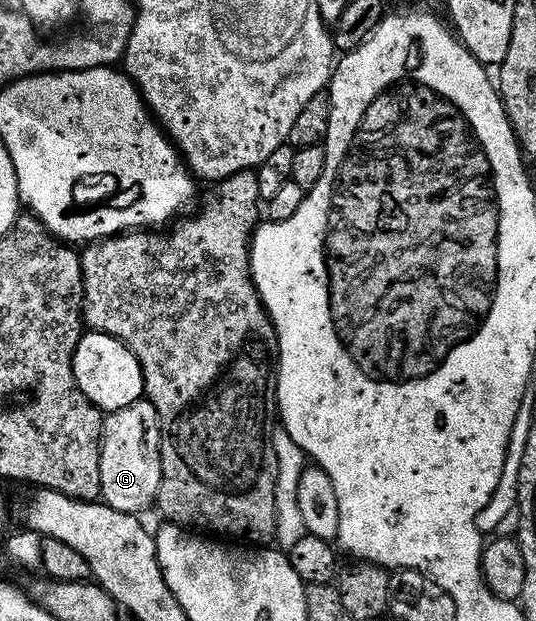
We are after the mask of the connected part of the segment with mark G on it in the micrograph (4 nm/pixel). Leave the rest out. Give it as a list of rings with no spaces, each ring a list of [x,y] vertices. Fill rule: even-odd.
[[[147,399],[131,402],[119,410],[108,413],[101,422],[101,453],[99,454],[99,482],[101,500],[120,512],[141,514],[145,507],[157,498],[161,475],[161,423],[157,420],[155,406]]]

